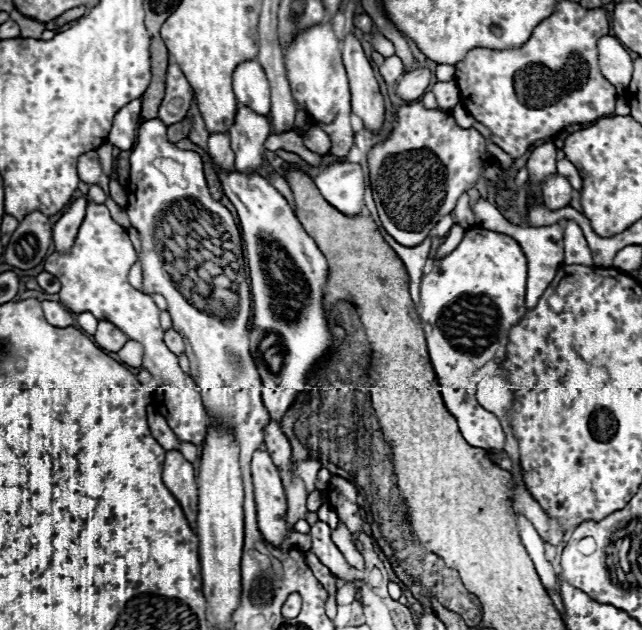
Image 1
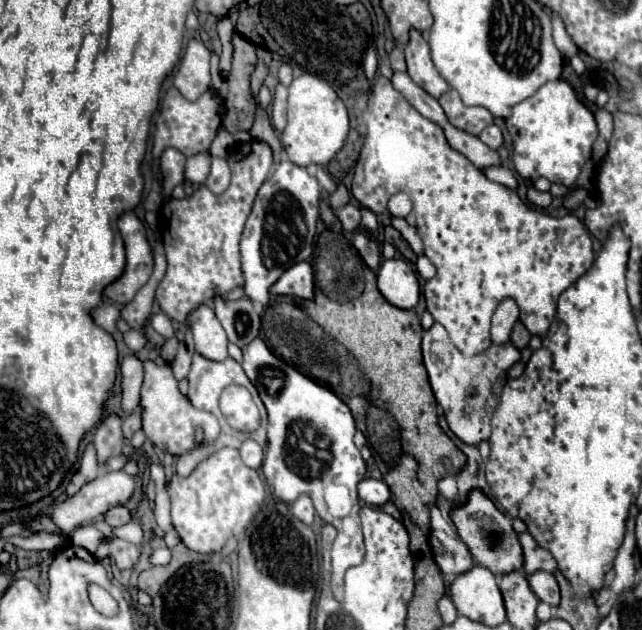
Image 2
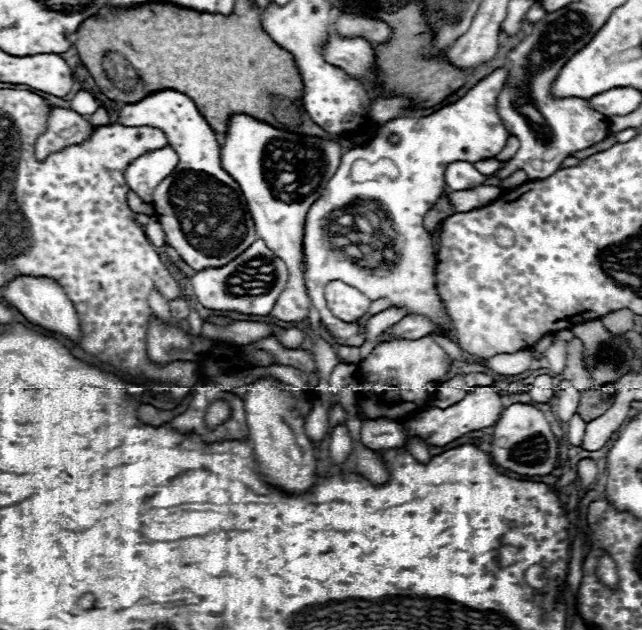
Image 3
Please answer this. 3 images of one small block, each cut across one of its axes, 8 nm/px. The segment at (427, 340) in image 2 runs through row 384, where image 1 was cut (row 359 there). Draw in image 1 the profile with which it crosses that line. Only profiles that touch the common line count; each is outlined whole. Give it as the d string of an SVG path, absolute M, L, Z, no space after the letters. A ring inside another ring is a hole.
M478 228L472 246L476 250L470 250L470 230L466 230L456 250L434 260L432 272L424 274L420 282L418 314L422 322L432 326L432 334L426 336L430 360L446 408L458 420L462 436L474 448L502 450L504 430L500 420L484 410L474 396L476 372L498 354L504 354L508 328L524 316L528 262L520 244L502 232Z

